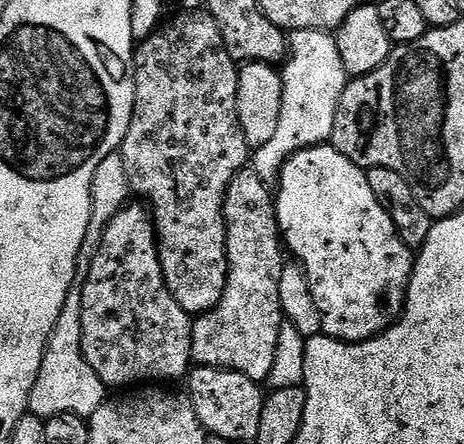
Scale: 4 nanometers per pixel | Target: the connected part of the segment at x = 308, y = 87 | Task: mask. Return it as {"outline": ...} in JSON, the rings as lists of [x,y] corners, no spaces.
{"outline":[[[332,32],[291,33],[288,36],[288,57],[282,75],[282,118],[278,118],[278,130],[274,138],[266,142],[266,146],[255,149],[250,160],[251,171],[259,174],[266,182],[275,181],[279,177],[284,164],[294,153],[331,141],[334,114],[338,114],[338,102],[350,83]]]}

